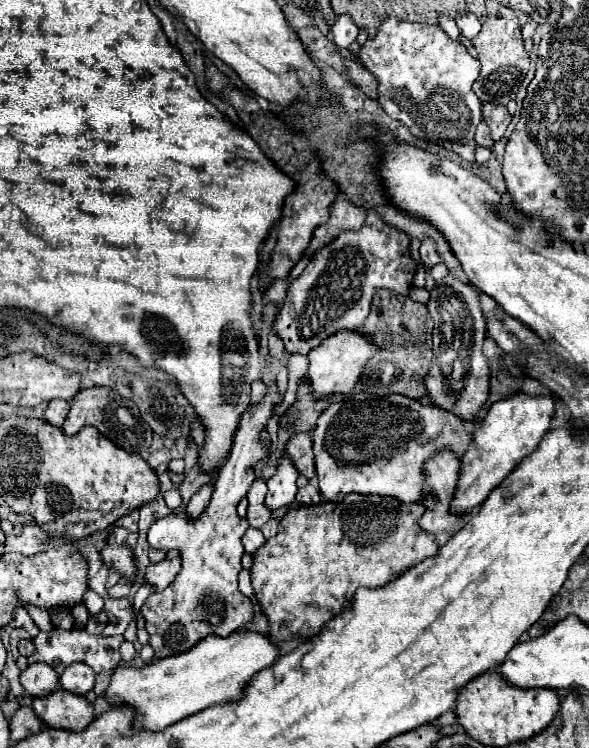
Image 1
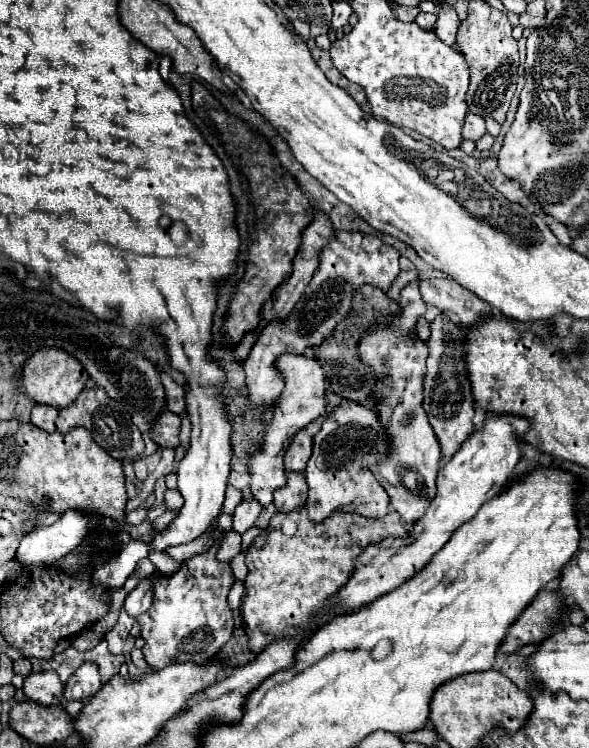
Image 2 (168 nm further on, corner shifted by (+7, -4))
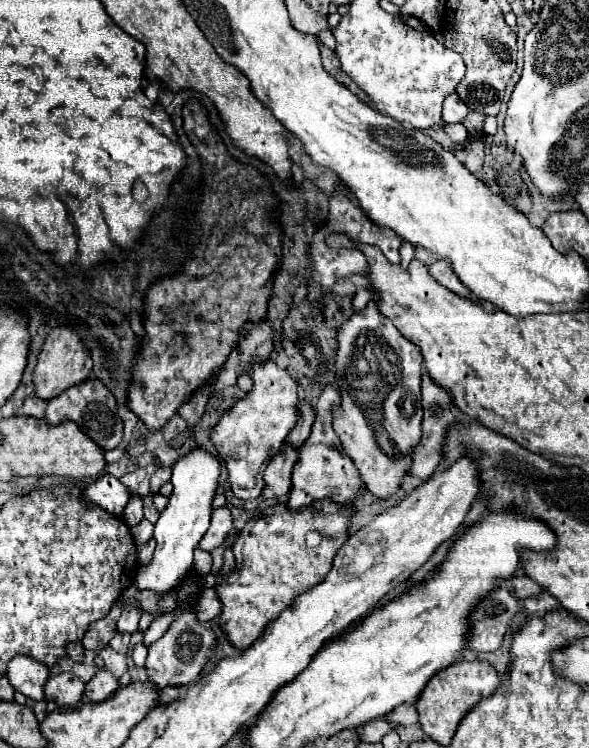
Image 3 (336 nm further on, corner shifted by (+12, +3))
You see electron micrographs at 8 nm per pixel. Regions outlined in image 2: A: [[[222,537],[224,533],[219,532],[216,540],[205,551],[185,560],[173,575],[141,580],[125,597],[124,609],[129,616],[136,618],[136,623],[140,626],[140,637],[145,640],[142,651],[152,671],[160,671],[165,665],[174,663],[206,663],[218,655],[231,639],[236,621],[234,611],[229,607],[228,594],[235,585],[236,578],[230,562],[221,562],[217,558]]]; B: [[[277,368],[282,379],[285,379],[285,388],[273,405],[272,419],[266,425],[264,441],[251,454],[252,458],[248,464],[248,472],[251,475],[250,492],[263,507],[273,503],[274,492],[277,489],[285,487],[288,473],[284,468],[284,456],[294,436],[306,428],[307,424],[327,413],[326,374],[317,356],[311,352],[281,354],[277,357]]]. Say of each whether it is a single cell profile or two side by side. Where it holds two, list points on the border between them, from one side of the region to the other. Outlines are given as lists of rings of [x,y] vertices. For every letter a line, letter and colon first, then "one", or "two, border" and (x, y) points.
A: two, border (154, 580), (151, 604), (137, 618)
B: one

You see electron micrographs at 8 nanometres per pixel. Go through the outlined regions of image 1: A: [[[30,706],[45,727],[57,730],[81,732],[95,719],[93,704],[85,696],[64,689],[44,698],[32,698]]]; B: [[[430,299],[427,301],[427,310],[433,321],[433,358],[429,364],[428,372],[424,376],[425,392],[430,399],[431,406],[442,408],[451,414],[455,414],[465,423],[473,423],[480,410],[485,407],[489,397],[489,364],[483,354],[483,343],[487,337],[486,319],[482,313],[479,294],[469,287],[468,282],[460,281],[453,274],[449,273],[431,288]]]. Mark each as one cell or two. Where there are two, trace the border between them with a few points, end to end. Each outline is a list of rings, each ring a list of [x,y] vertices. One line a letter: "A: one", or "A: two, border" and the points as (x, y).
A: one
B: one

